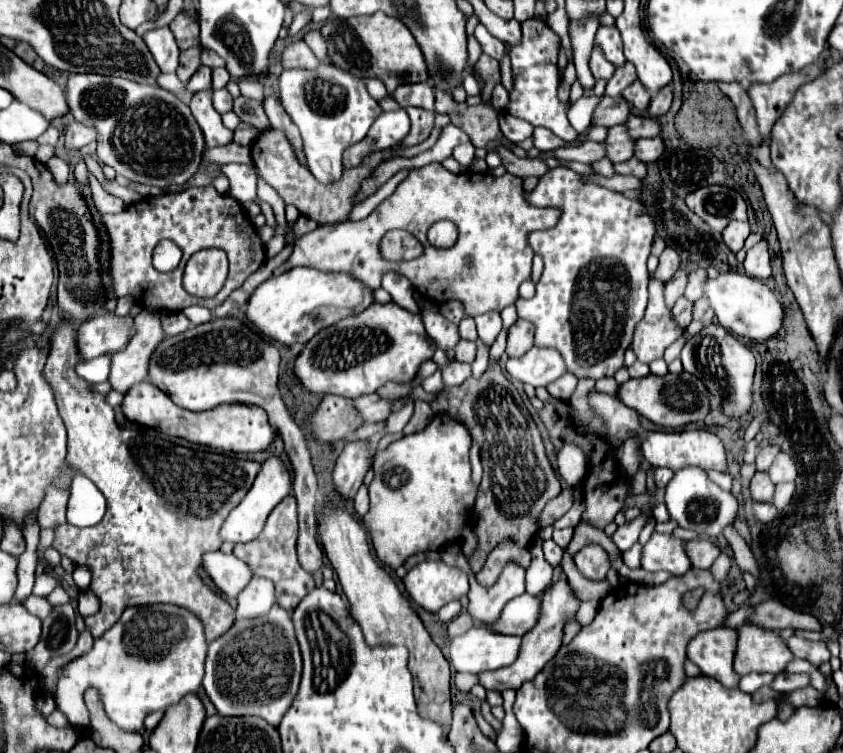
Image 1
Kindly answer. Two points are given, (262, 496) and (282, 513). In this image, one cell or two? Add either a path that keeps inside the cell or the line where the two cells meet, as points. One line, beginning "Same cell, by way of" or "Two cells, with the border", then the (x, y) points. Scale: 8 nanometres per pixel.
Two cells, with the border (234, 545), (251, 542), (251, 540), (258, 538), (259, 534), (263, 532), (267, 518), (273, 511), (273, 508), (283, 498), (291, 494)

